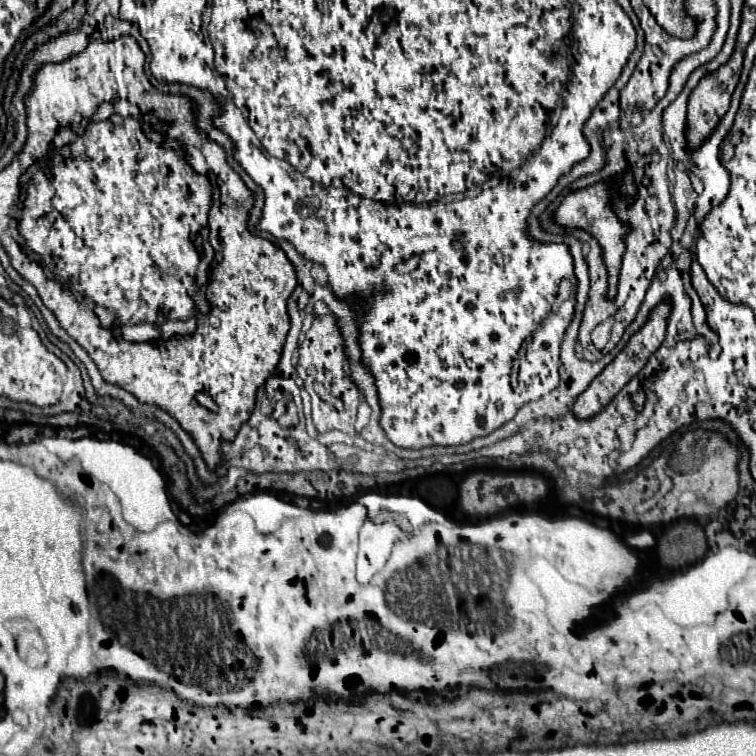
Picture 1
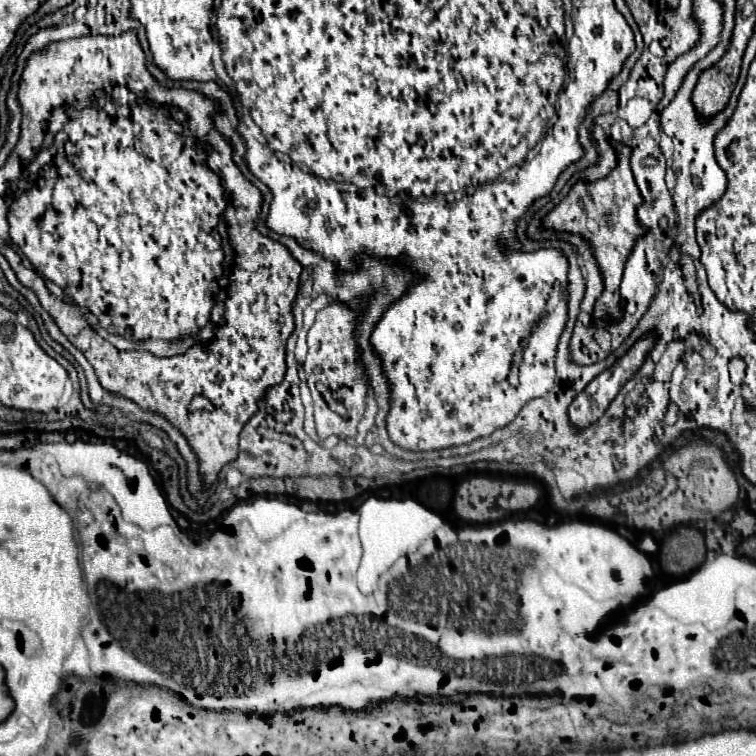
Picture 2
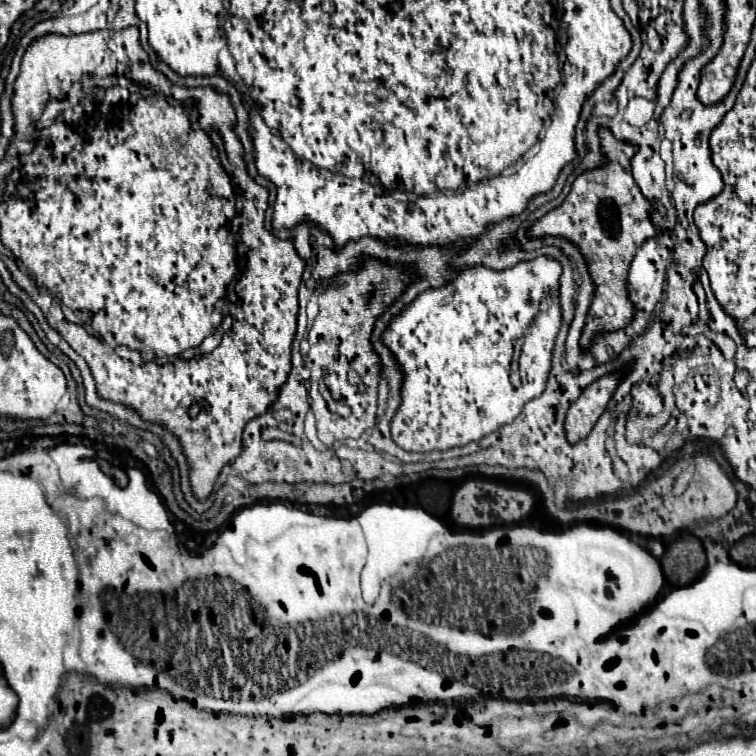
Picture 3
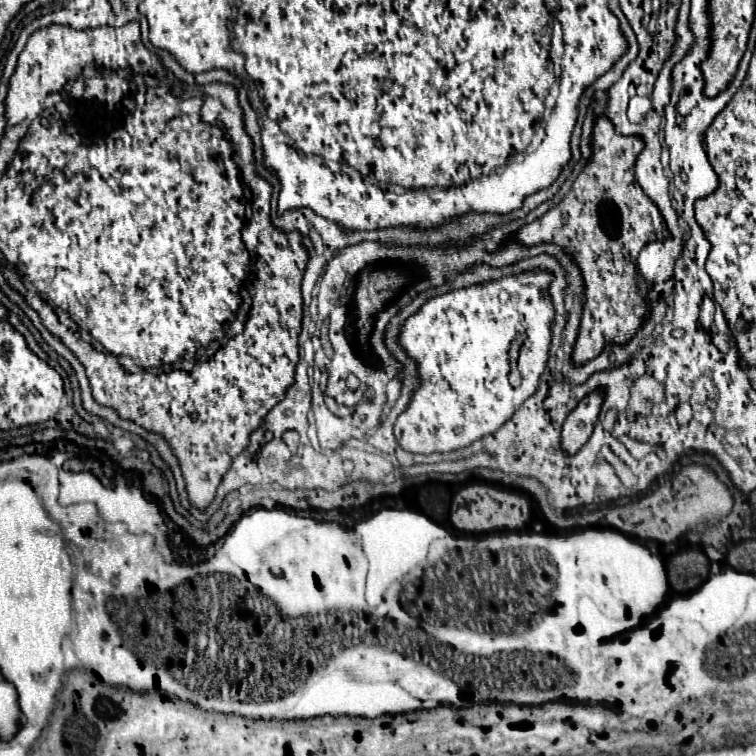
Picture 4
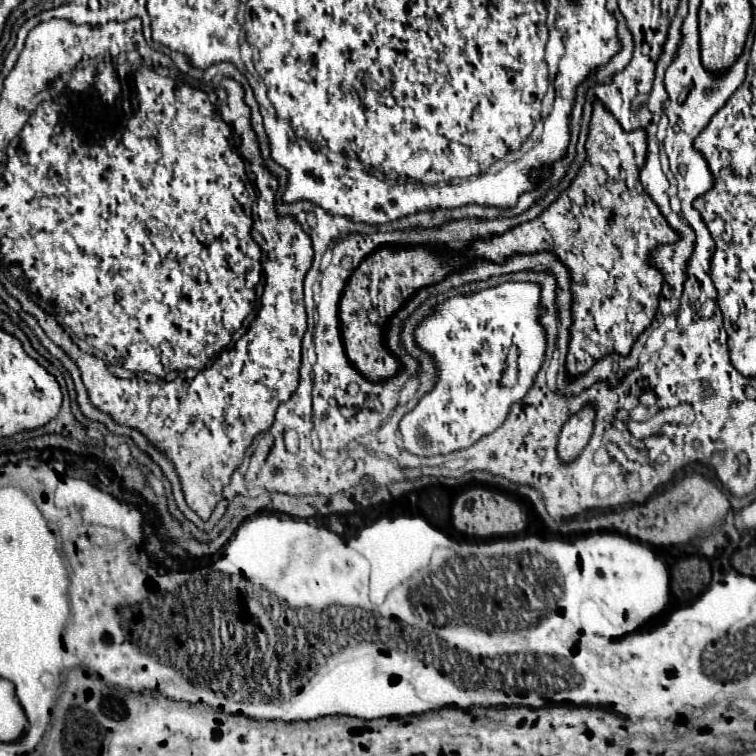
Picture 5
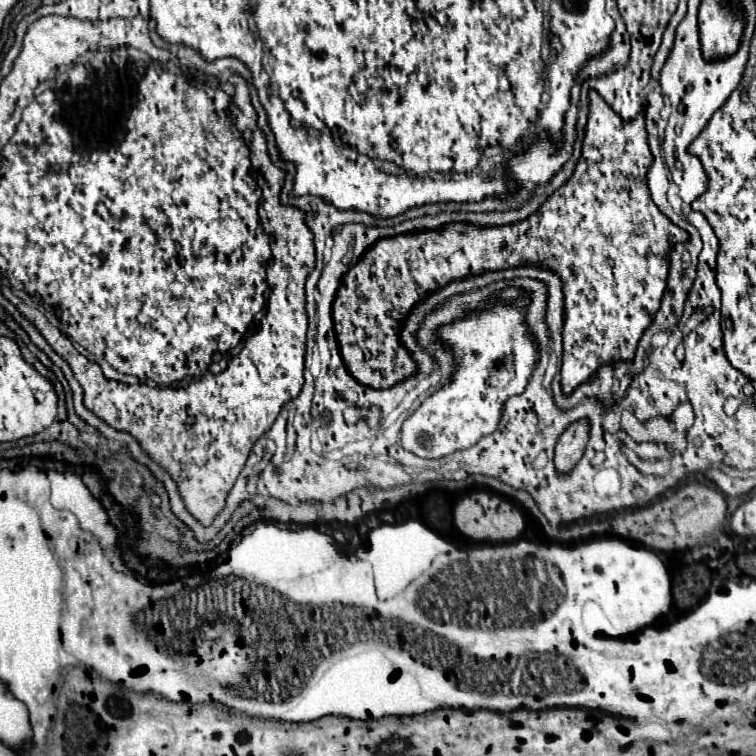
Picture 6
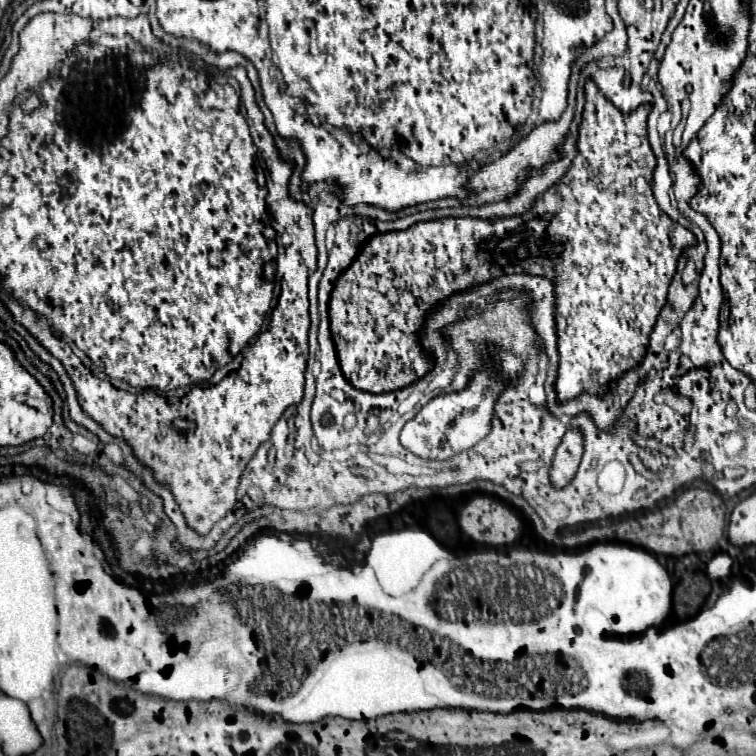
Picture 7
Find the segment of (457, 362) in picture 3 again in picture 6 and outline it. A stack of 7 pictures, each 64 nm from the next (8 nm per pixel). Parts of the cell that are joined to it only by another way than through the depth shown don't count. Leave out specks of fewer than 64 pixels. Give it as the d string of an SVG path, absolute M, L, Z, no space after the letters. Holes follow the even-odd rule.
M504 290L502 298L512 300L512 304L488 304L482 312L474 312L474 316L466 318L464 322L456 322L456 324L440 328L442 340L446 340L456 354L458 372L454 374L450 386L442 388L440 392L434 392L410 418L406 418L406 422L402 424L402 448L404 450L408 450L420 458L444 458L452 452L466 450L466 448L474 446L480 438L492 434L498 428L498 420L500 420L504 400L508 396L524 392L528 378L532 374L532 368L538 360L538 346L528 336L526 324L524 324L524 308L528 306L528 300L522 298L520 292L516 292L516 290ZM508 354L514 356L514 372L518 372L518 376L514 374L514 378L504 388L490 386L490 382L488 382L490 372L498 370L496 366L500 366L502 358Z

